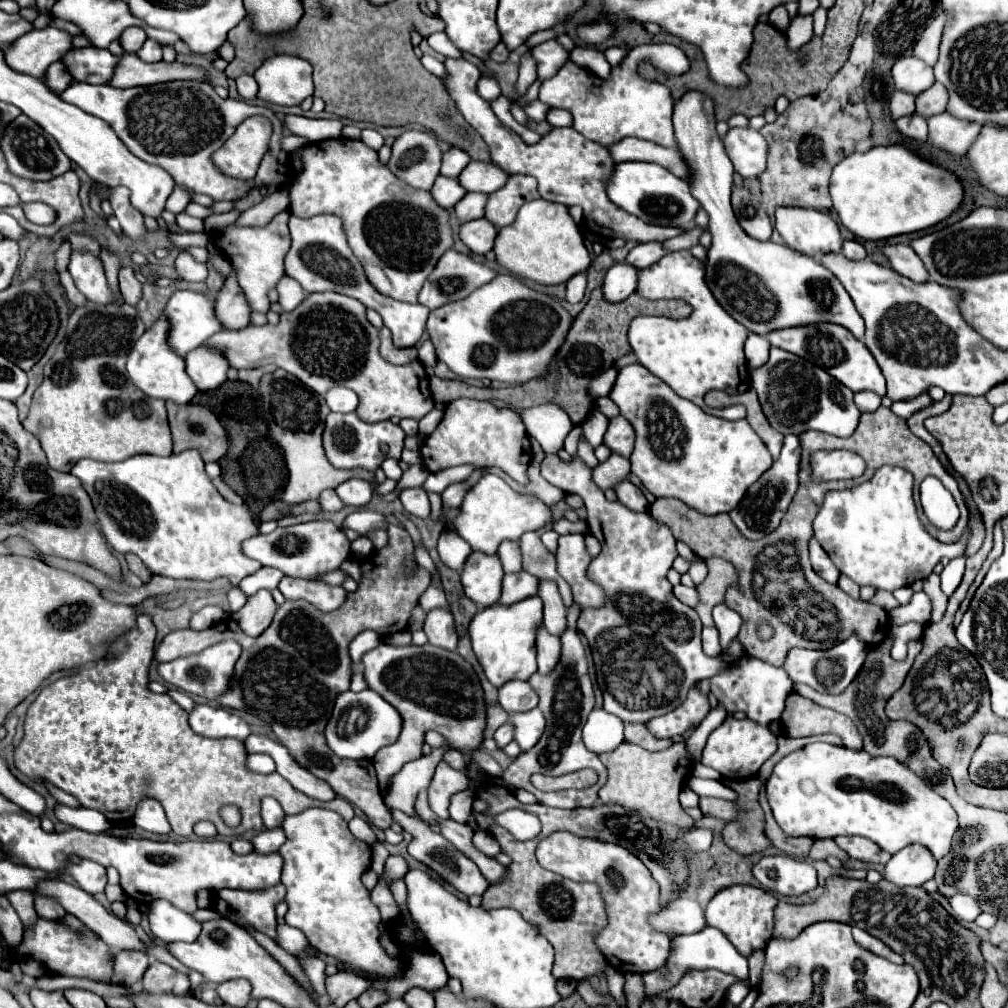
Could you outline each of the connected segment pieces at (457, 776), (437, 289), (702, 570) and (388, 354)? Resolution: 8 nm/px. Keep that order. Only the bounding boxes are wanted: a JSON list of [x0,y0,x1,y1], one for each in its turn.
[[429,762,471,818],[417,250,497,310],[677,542,707,584],[379,326,417,364]]

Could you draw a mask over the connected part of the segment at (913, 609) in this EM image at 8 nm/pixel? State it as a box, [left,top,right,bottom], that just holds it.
[889,592,931,624]

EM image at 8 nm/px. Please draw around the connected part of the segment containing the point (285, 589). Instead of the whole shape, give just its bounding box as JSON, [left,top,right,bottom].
[279,576,347,612]

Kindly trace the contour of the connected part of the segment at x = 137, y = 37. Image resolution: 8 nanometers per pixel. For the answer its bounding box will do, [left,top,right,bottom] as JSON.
[119,28,147,54]

